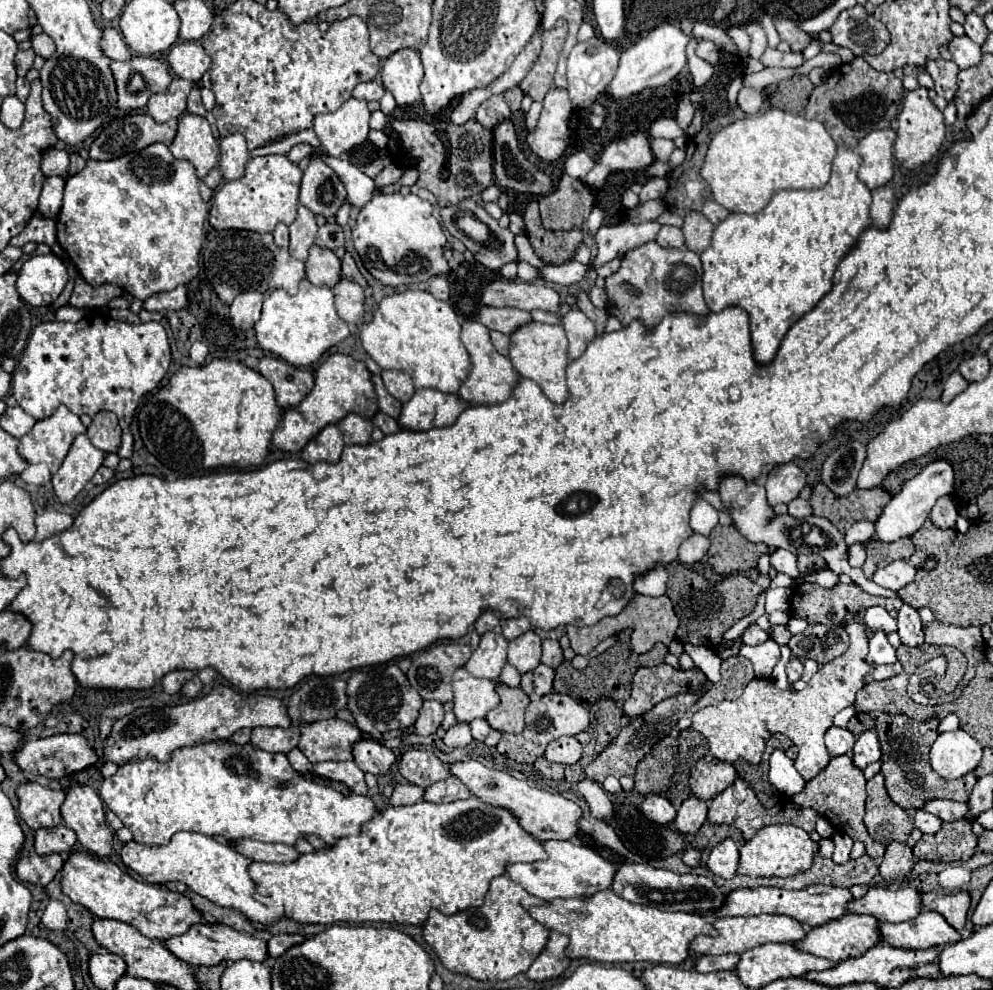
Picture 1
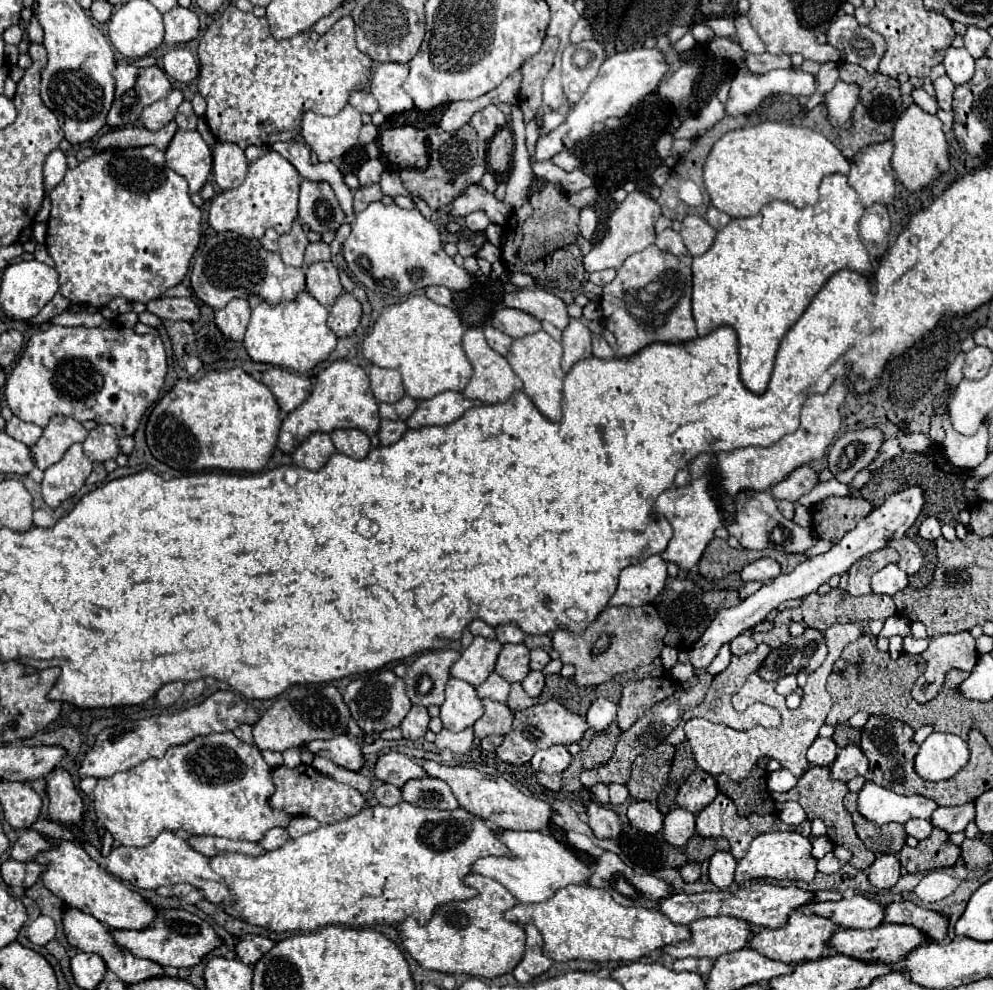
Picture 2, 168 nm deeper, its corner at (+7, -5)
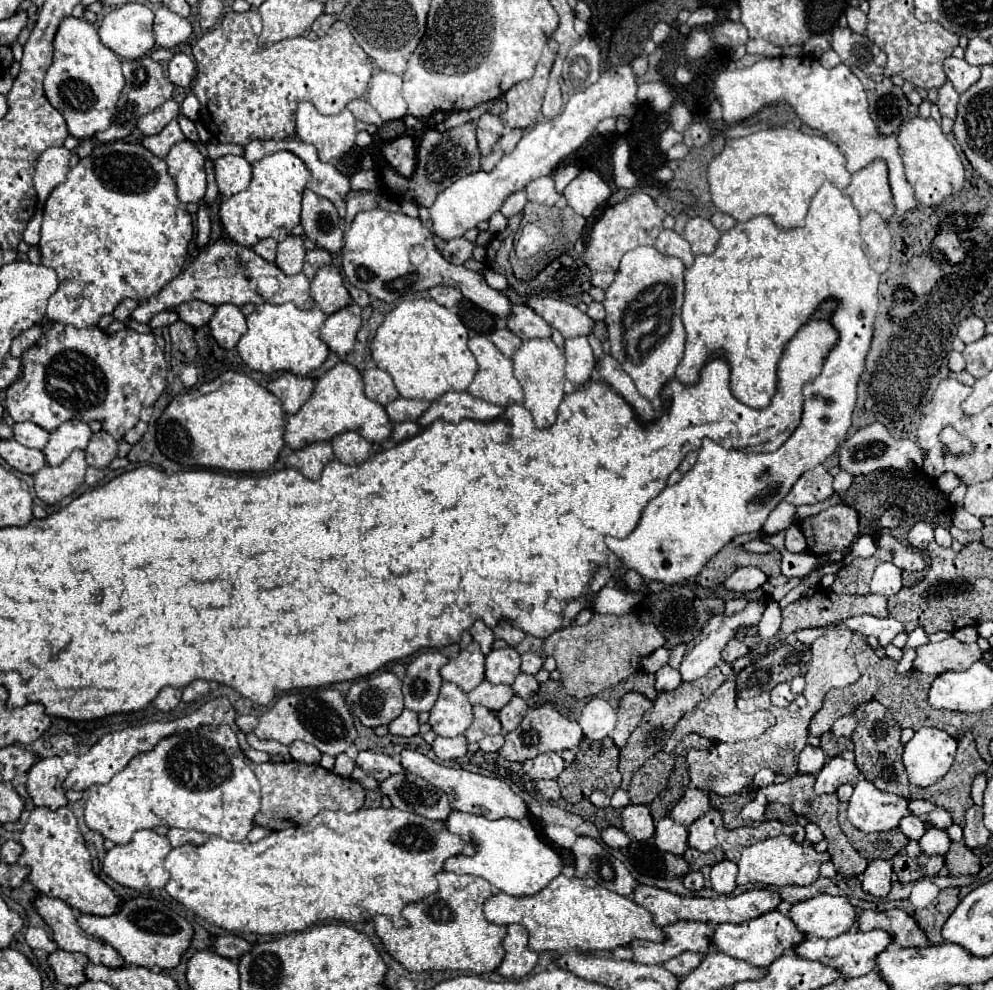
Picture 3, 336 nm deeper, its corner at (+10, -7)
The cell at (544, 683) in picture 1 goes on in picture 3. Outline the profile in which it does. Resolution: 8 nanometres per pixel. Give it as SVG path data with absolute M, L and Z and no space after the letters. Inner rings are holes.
M520 673L520 675L516 677L516 681L512 683L512 689L514 689L514 693L516 693L518 697L528 699L528 697L532 697L532 695L538 691L538 681L536 681L534 675Z

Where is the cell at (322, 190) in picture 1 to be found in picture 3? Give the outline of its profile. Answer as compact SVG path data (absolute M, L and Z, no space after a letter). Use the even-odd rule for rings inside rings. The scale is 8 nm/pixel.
M304 191L302 199L302 227L310 241L316 243L318 249L338 253L344 245L342 231L338 227L338 213L332 201L312 193Z

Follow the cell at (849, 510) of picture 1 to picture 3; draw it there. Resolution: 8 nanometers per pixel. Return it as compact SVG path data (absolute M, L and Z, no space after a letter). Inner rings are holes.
M838 503L820 511L818 515L806 517L800 523L800 531L808 541L808 551L812 555L828 555L832 551L846 549L858 535L858 513Z

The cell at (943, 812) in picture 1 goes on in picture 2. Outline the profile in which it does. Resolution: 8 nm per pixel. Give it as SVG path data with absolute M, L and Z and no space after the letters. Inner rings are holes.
M867 781L859 793L859 813L879 825L891 821L907 823L913 817L931 821L935 809L937 809L935 801L927 797L921 795L903 797L875 785L873 781Z

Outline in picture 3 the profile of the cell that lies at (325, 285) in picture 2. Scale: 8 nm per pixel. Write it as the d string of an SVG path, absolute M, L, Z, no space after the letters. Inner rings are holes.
M326 265L316 273L312 279L310 295L326 315L332 315L352 303L344 279L334 265Z

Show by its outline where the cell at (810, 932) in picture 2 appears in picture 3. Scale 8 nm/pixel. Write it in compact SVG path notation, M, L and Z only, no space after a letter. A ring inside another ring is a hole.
M770 911L770 913L764 913L756 919L738 923L738 925L732 925L732 923L714 925L710 945L716 951L722 951L722 953L736 957L736 959L742 959L742 961L748 961L756 967L768 967L772 961L776 961L776 957L780 957L780 953L792 949L802 939L804 939L804 935L796 929L796 925L792 925L792 921L788 921L788 915L782 915L778 911Z

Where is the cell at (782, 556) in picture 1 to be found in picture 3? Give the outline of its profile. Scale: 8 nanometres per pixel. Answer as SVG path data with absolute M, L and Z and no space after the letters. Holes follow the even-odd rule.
M740 567L724 581L724 587L730 591L736 591L736 593L746 593L746 591L756 591L766 581L768 581L768 577L760 569Z

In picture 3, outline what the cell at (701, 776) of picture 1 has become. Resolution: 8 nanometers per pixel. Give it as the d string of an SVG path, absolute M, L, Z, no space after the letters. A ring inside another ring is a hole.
M690 787L686 789L684 797L678 801L678 805L672 811L672 819L684 827L688 827L690 823L694 823L696 819L700 819L704 813L708 813L710 803L706 793L700 793L700 789Z

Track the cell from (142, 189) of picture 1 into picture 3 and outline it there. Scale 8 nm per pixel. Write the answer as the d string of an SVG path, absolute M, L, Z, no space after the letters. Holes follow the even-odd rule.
M112 141L112 143L102 143L96 145L90 157L80 159L80 163L68 171L68 177L64 183L56 185L50 193L50 197L46 199L44 205L44 221L42 221L42 237L38 243L40 255L42 255L42 265L52 267L58 273L60 279L60 287L58 291L50 297L48 307L46 307L46 317L50 321L56 323L66 323L66 325L74 325L76 329L84 329L84 327L94 327L98 323L98 319L102 315L110 315L118 303L122 303L124 299L134 299L138 303L146 301L148 297L160 293L160 289L172 281L184 267L186 261L186 253L188 253L188 243L192 241L192 217L186 209L186 205L182 205L176 197L176 183L172 181L172 177L168 175L168 167L164 163L164 159L152 155L148 149L144 149L140 143L128 143L128 141Z

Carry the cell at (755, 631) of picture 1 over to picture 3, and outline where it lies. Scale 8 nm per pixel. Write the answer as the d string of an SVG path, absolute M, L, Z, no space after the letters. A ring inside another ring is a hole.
M732 639L732 641L728 641L728 645L726 645L724 651L722 651L722 659L724 659L726 663L732 663L732 661L736 661L738 657L742 657L742 655L746 655L746 653L748 653L746 643L740 641L740 639Z

